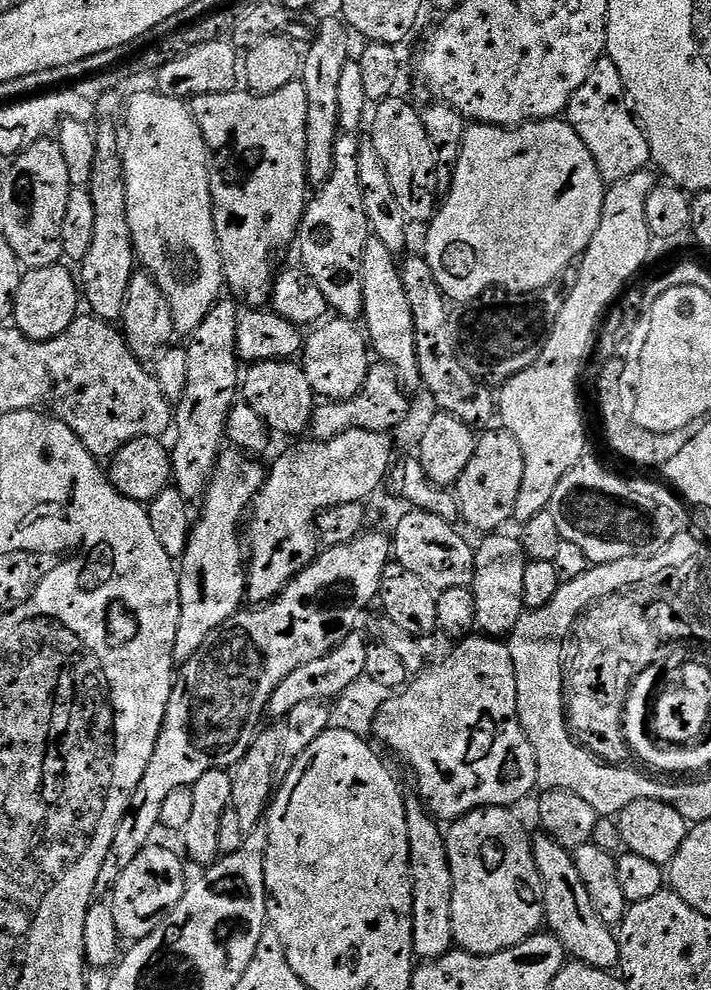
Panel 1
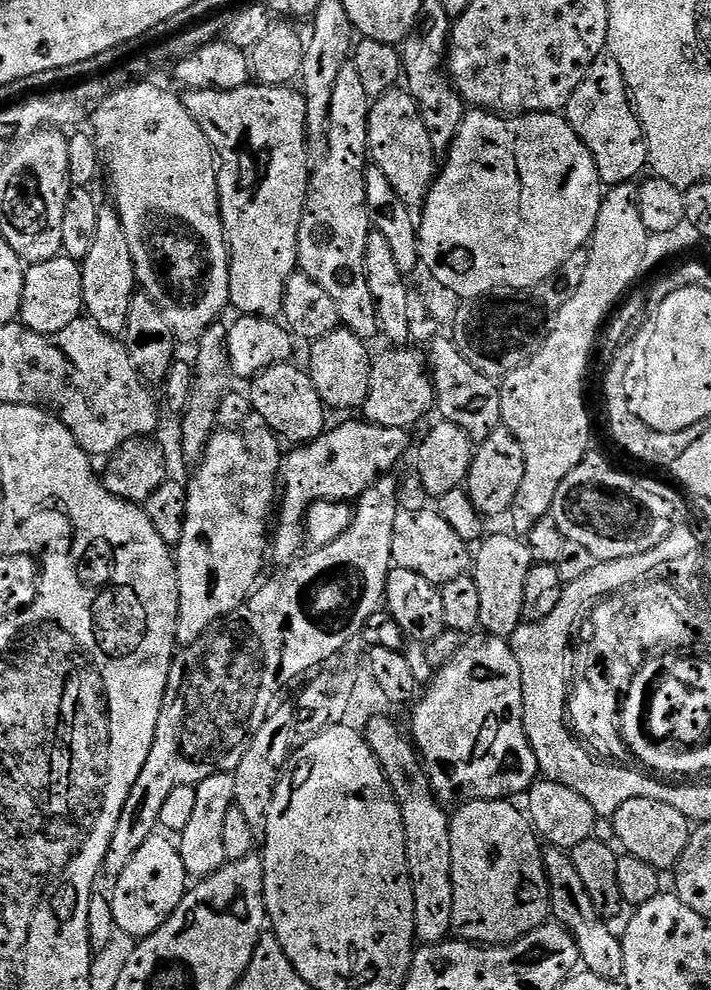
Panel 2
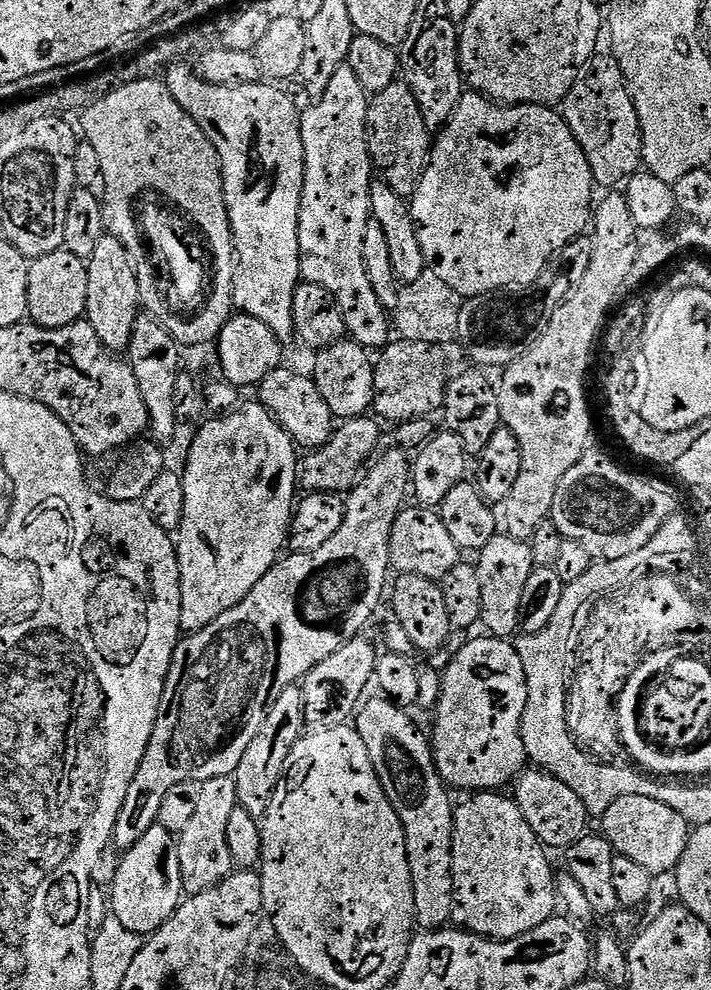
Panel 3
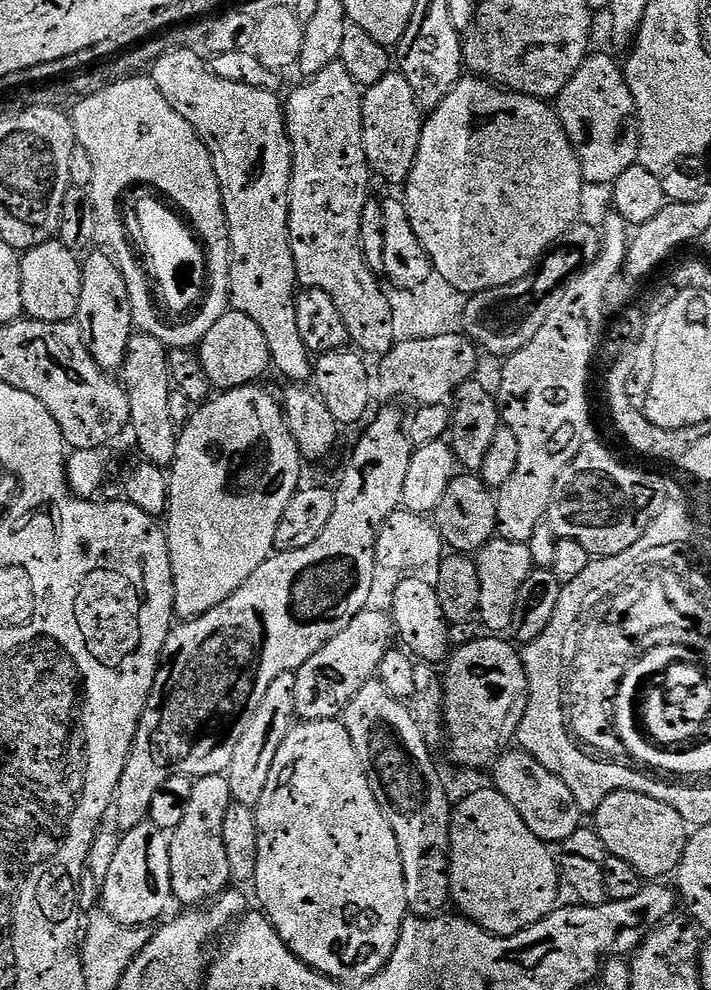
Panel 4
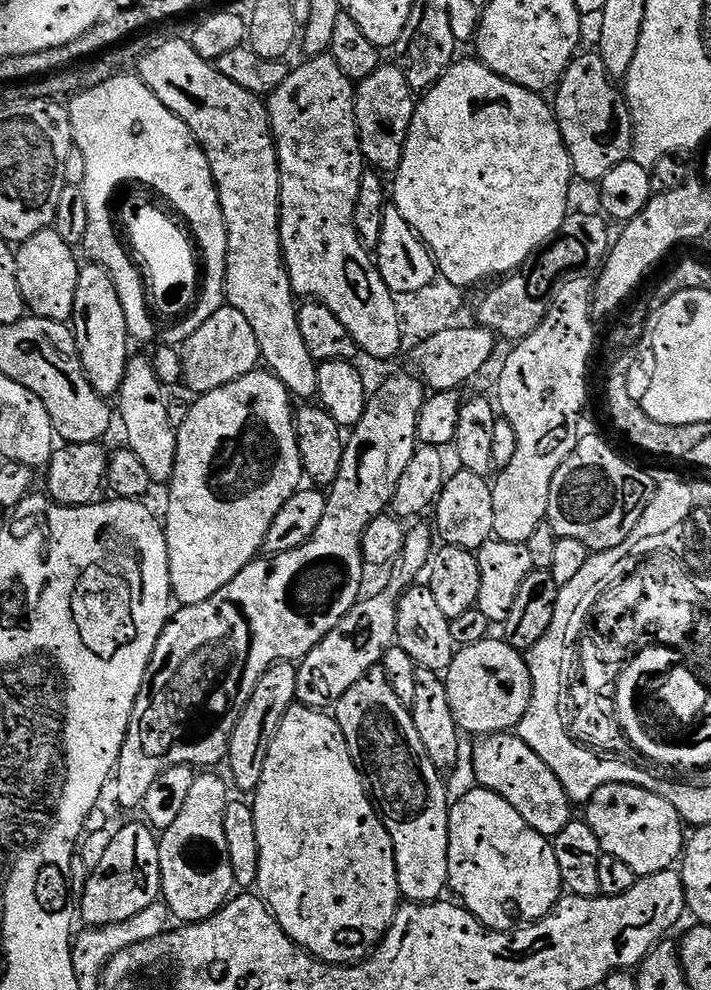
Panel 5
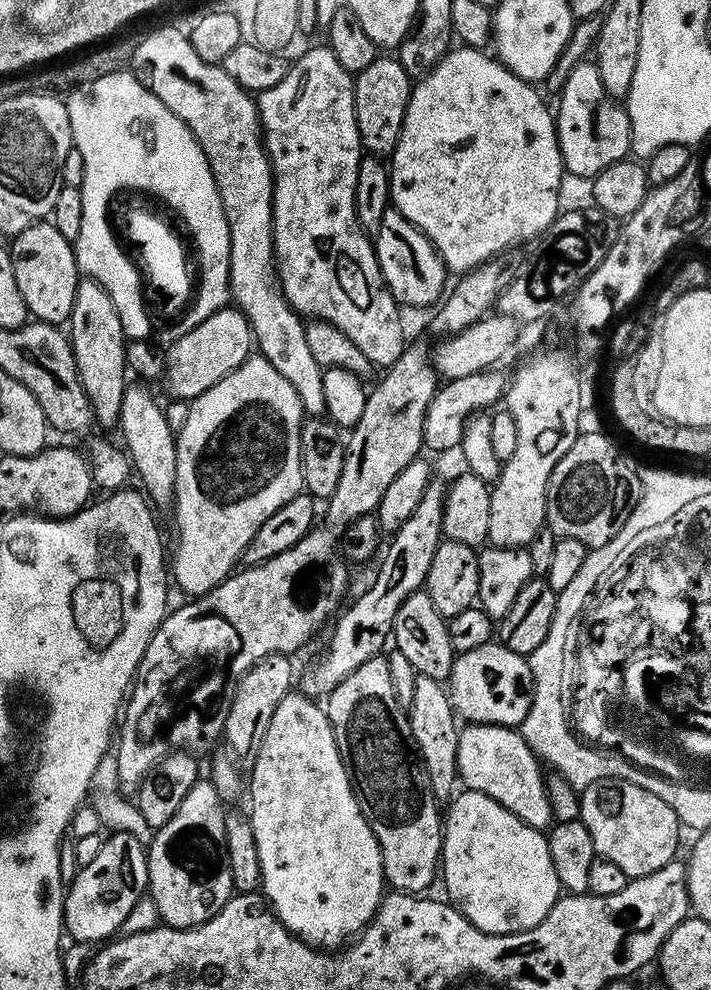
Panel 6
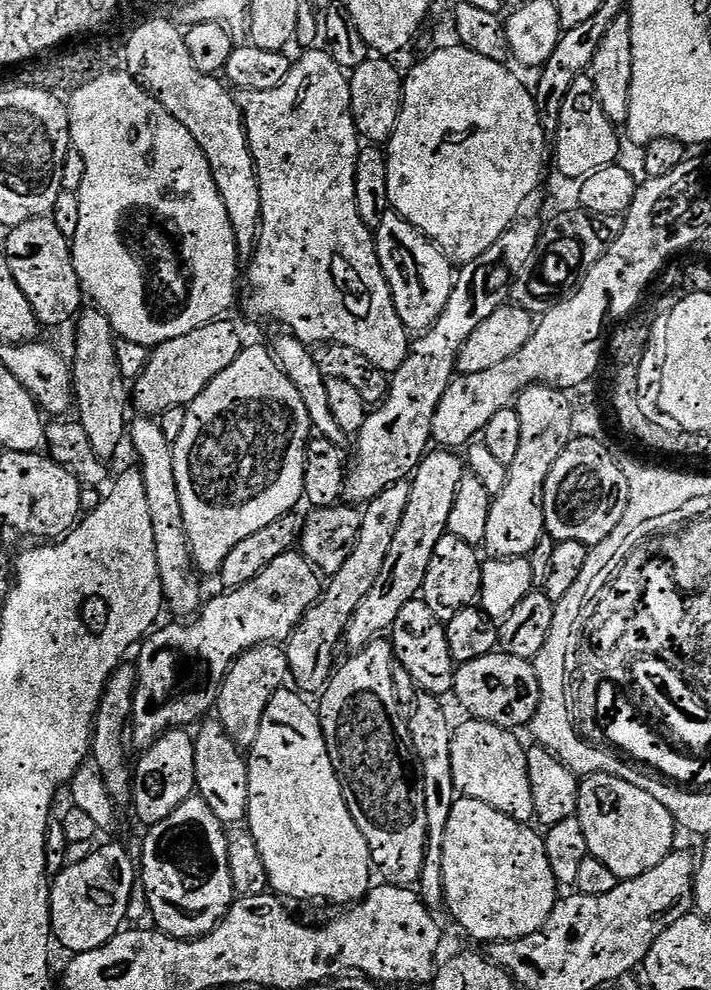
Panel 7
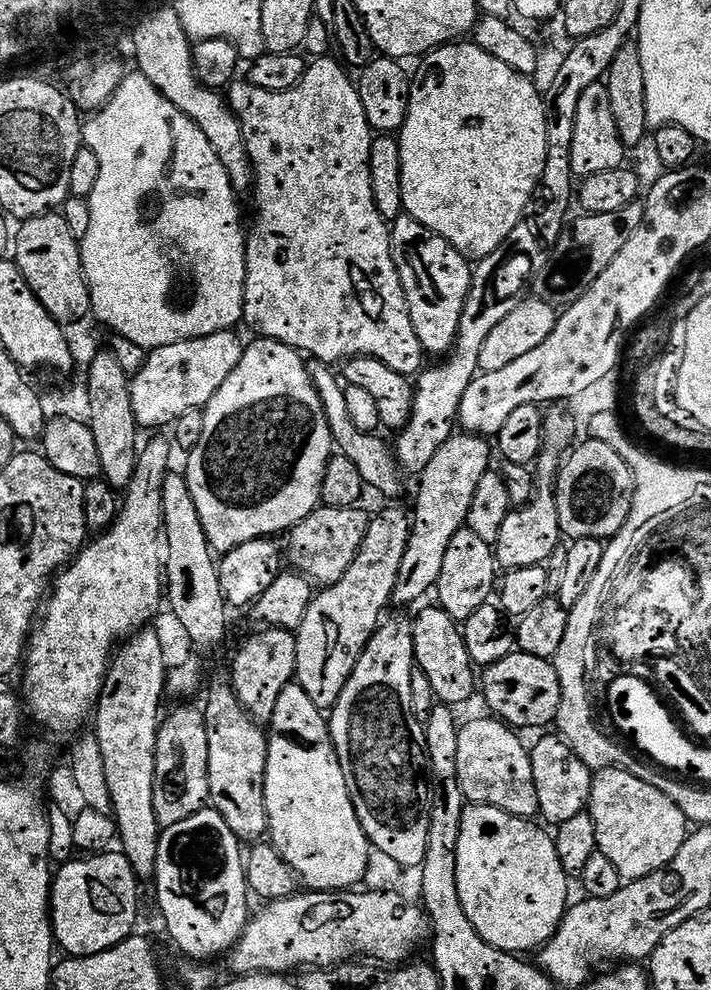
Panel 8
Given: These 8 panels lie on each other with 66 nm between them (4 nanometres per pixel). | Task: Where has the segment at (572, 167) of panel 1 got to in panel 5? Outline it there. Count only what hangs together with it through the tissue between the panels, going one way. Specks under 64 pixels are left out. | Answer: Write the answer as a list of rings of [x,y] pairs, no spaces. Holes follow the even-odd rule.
[[[457,59],[448,67],[446,74],[433,88],[429,88],[419,97],[416,113],[410,124],[404,157],[400,167],[394,173],[396,185],[393,188],[391,185],[390,188],[391,203],[402,214],[402,218],[406,218],[408,225],[420,235],[420,240],[436,261],[439,275],[463,290],[468,290],[471,284],[480,284],[483,280],[490,279],[491,276],[504,276],[507,272],[522,267],[524,263],[527,265],[545,245],[552,242],[547,242],[547,240],[554,239],[558,234],[561,235],[564,220],[570,214],[568,195],[572,192],[572,180],[574,181],[572,159],[564,145],[564,139],[556,121],[556,113],[550,107],[549,101],[547,104],[544,101],[545,97],[539,92],[531,92],[494,74],[494,70],[481,64],[479,59],[471,59]]]

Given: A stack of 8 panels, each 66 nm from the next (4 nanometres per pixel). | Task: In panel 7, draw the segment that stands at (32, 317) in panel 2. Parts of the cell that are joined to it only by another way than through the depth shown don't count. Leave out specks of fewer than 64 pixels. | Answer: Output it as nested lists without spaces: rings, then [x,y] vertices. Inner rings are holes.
[[[34,216],[30,220],[21,220],[16,229],[8,236],[6,259],[14,282],[26,294],[41,325],[56,328],[59,324],[75,321],[81,311],[82,289],[80,279],[74,270],[72,246],[69,237],[58,230],[48,216]]]

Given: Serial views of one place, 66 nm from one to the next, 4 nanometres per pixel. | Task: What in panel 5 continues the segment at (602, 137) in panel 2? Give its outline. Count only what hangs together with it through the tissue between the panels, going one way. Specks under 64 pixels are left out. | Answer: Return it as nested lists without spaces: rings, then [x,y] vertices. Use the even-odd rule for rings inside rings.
[[[587,50],[581,51],[576,55],[574,59],[570,62],[570,66],[566,70],[566,74],[561,78],[558,87],[555,89],[554,95],[556,95],[556,104],[554,100],[554,111],[556,113],[556,121],[560,127],[560,133],[564,139],[564,145],[566,150],[570,154],[572,159],[572,170],[577,177],[580,176],[584,180],[593,180],[593,182],[599,182],[606,178],[606,174],[610,174],[610,170],[614,170],[614,166],[618,166],[622,162],[626,162],[632,155],[632,111],[628,109],[628,102],[623,91],[620,92],[616,89],[617,81],[608,73],[606,70],[606,62],[602,62],[599,51],[592,50],[592,52],[587,52]]]

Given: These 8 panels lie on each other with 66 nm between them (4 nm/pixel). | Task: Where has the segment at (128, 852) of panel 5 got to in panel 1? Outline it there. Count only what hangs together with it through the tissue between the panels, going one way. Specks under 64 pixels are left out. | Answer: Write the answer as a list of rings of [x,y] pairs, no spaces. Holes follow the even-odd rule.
[[[149,846],[126,866],[122,878],[118,878],[116,887],[110,893],[110,903],[117,922],[117,929],[125,941],[135,942],[146,938],[160,925],[162,918],[152,918],[154,912],[167,913],[184,897],[185,861],[175,856],[168,848]]]

